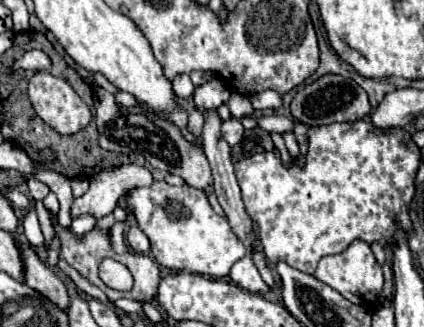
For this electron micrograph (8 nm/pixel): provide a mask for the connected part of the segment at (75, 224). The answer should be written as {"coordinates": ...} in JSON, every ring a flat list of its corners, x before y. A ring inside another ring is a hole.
{"coordinates":[[86,215,86,217,78,217,78,219,74,219,71,224,71,229,76,237,80,239,80,237,84,237,88,231,92,231,94,225,96,225,96,219,90,217,90,215]]}

